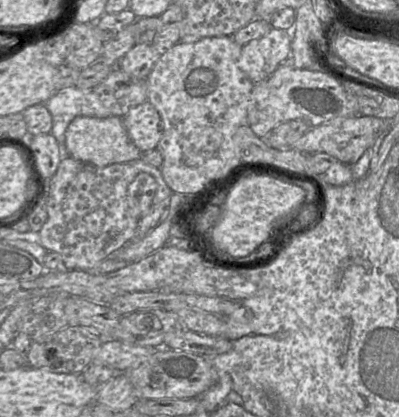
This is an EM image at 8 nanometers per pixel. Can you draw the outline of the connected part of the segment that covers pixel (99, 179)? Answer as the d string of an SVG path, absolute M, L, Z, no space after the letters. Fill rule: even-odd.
M64 156L56 173L49 181L48 219L39 231L40 244L47 251L56 252L62 256L64 269L90 270L99 265L113 252L137 236L139 218L133 215L132 209L128 205L128 187L135 177L142 172L152 175L156 180L157 193L153 203L169 200L173 192L165 183L161 171L155 166L149 166L143 159L97 167L73 157Z

